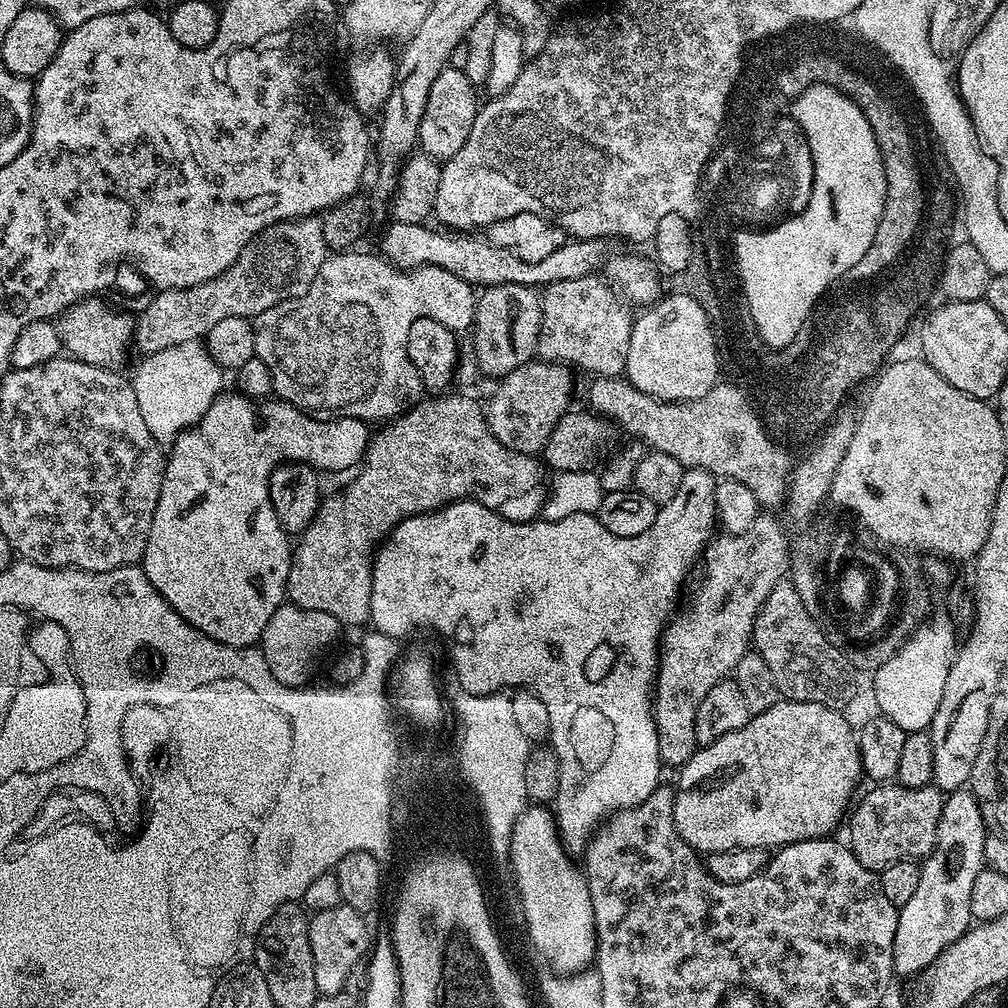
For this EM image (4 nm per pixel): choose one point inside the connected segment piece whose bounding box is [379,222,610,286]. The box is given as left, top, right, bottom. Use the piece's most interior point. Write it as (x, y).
(408, 246)

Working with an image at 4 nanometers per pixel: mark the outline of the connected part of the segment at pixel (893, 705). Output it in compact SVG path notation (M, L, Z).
M937 618L936 624L928 624L924 633L906 642L906 646L871 677L879 715L890 718L894 726L902 726L906 733L923 732L932 727L934 710L938 710L938 702L942 702L942 690L946 690L946 678L958 651L952 642L958 636L956 627L954 620Z

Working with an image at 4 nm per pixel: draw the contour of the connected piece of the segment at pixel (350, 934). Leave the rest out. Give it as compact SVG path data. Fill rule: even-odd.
M340 903L334 910L322 910L309 919L310 954L314 954L314 982L320 996L333 996L349 987L348 979L369 955L370 926L363 915Z

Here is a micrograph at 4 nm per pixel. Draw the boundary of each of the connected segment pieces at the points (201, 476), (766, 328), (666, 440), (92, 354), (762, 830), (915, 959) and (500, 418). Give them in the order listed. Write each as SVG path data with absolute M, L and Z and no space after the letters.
M235 390L225 391L217 396L216 401L210 406L210 410L206 410L206 414L202 414L200 421L192 425L191 428L187 428L172 441L170 451L167 453L162 490L158 498L158 506L154 510L154 518L150 522L150 538L146 542L142 561L142 567L150 586L154 586L154 590L158 590L158 594L162 594L162 598L166 598L170 607L178 610L178 614L182 614L182 618L186 618L186 622L190 622L190 626L194 626L202 634L235 648L250 648L259 645L260 635L266 630L266 622L270 622L270 618L274 618L274 610L278 610L281 604L285 603L288 575L294 551L293 545L291 543L288 545L289 533L285 532L284 527L278 522L278 514L273 510L270 502L270 490L268 489L270 474L278 465L289 462L309 464L311 468L324 474L344 472L347 468L352 467L355 469L363 461L364 451L368 448L370 439L368 428L369 425L365 421L353 416L317 418L315 415L294 407L287 400L279 398L264 398L257 402L253 397L241 396Z
M816 88L806 90L799 96L795 97L790 104L790 113L797 119L799 131L804 132L806 142L810 146L810 154L813 155L813 190L810 194L809 204L801 212L789 215L781 219L781 224L777 228L771 226L765 227L763 234L759 238L741 238L738 242L738 263L744 267L744 285L746 285L746 295L750 297L750 314L754 318L754 326L759 332L759 339L765 345L776 348L784 344L787 336L792 336L795 328L800 328L800 319L802 313L808 311L808 304L816 297L816 291L823 287L827 280L832 280L833 274L842 271L842 266L851 264L853 260L859 258L866 247L867 240L874 237L874 230L878 230L878 222L882 218L882 210L886 202L886 174L882 166L882 154L878 150L878 142L874 138L874 130L870 130L870 122L862 114L862 110L848 96L843 96L838 90L826 90L825 88Z
M597 376L589 381L587 407L612 420L621 433L637 436L653 452L678 458L685 469L701 468L713 477L742 482L761 509L776 510L772 508L785 503L794 460L766 427L761 413L752 409L743 387L718 382L702 398L670 402L642 394L620 376Z
M94 295L65 308L58 317L58 329L63 351L71 359L112 370L123 362L124 351L133 347L136 321L133 313L116 313L104 298Z
M782 698L777 704L770 706L770 710L755 713L752 719L746 722L746 726L742 726L730 734L722 734L722 738L697 747L696 753L679 769L680 781L674 784L676 793L674 798L674 822L678 834L682 834L682 838L691 848L696 849L701 854L707 854L709 852L721 852L722 850L734 850L735 848L779 850L785 844L793 844L799 840L819 840L835 833L832 831L839 826L840 819L842 819L842 824L854 797L857 795L856 783L862 780L860 741L854 728L848 725L848 720L844 715L843 711L827 708L818 702L794 702Z
M957 790L944 797L942 814L938 822L938 838L936 848L929 856L923 857L920 864L918 890L911 896L906 906L898 909L898 930L894 930L894 958L892 966L897 977L912 976L929 968L962 934L967 932L973 923L970 910L970 893L974 891L974 878L978 878L984 862L984 838L986 829L982 810L978 810L978 802L971 791Z
M533 358L530 363L518 366L518 370L503 377L497 383L500 385L492 401L486 404L488 425L494 438L498 438L502 446L527 456L543 453L551 431L573 407L572 372L573 369L567 364Z

